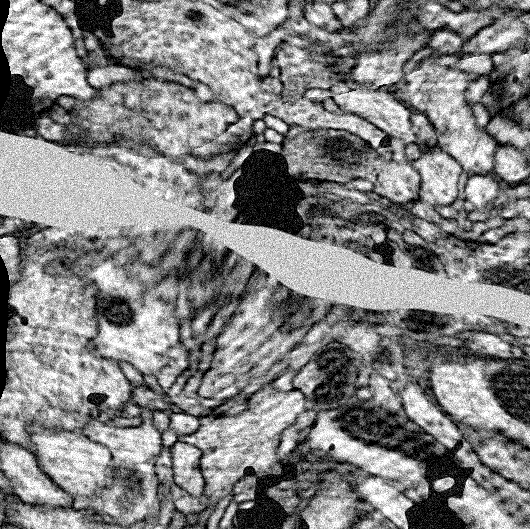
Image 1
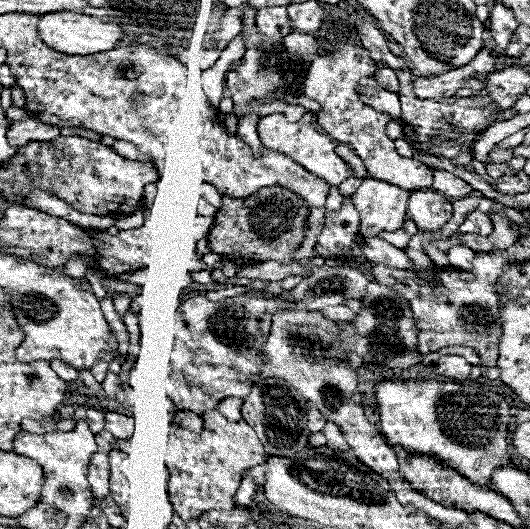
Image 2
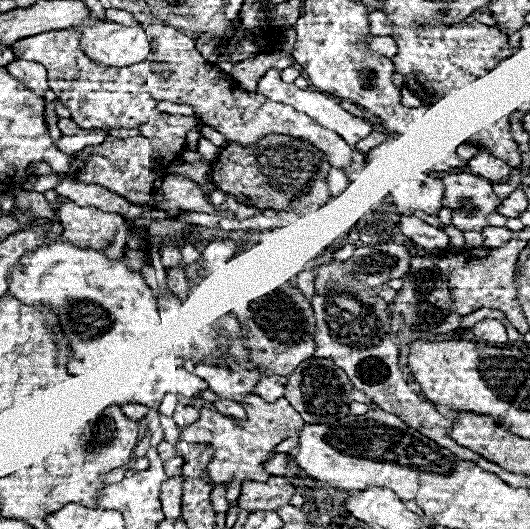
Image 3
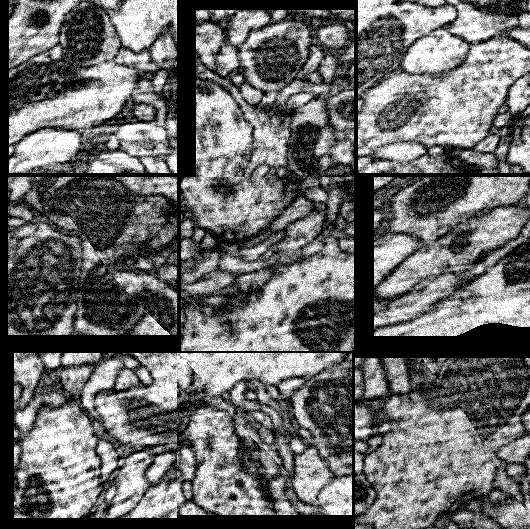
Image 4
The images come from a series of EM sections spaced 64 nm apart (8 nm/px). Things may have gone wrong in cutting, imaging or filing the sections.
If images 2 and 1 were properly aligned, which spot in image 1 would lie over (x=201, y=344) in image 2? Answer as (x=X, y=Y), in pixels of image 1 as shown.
(x=260, y=342)

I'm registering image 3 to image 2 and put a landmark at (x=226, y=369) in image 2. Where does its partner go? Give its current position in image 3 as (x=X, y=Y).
(x=269, y=352)

